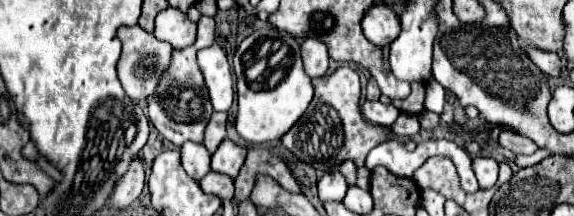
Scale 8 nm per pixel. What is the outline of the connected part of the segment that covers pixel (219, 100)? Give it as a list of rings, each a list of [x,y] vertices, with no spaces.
[[[218,45],[200,49],[198,65],[202,67],[214,111],[228,111],[234,99],[234,89],[232,89],[232,73],[226,53]]]

